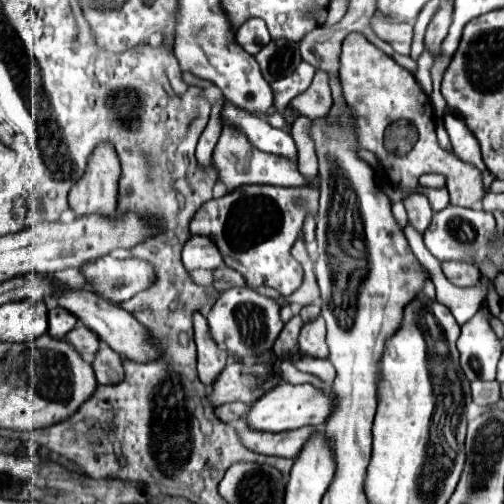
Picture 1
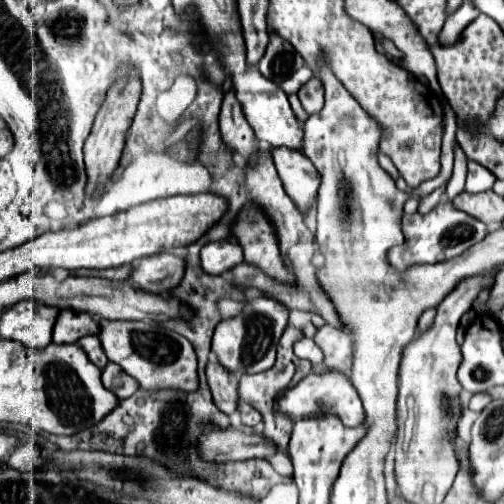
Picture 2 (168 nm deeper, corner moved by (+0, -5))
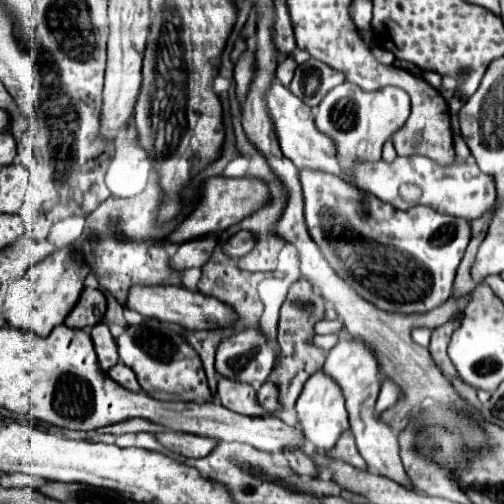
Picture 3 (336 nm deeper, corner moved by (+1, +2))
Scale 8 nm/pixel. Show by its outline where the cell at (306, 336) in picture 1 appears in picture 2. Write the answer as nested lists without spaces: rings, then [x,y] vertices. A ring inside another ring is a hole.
[[[325,324],[315,334],[317,346],[325,354],[325,366],[333,370],[341,370],[349,374],[351,354],[353,354],[353,340],[349,340],[349,334]]]

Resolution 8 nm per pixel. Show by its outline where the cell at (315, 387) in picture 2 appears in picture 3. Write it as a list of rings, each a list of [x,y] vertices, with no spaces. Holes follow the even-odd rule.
[[[356,341],[338,343],[336,347],[332,347],[328,351],[322,371],[340,385],[340,389],[346,397],[350,427],[356,437],[360,455],[364,457],[364,461],[368,465],[368,471],[384,475],[404,487],[410,487],[410,481],[402,469],[400,455],[398,455],[398,435],[394,431],[390,431],[384,423],[380,423],[374,415],[374,403],[376,403],[376,397],[380,391],[380,381],[378,381],[378,365],[376,365],[372,351],[364,349],[364,345],[356,345]]]

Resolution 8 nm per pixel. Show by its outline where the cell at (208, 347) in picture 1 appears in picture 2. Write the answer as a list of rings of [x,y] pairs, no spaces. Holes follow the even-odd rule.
[[[221,364],[207,366],[207,382],[213,392],[213,402],[225,414],[235,414],[239,400],[237,400],[237,378]]]

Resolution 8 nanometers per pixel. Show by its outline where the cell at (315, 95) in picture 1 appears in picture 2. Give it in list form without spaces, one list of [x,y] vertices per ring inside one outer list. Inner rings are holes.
[[[313,76],[309,82],[305,82],[297,92],[303,108],[307,114],[315,114],[323,108],[323,84],[317,76]]]

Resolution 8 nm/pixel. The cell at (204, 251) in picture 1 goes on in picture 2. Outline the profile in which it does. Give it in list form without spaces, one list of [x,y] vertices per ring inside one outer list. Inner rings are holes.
[[[209,242],[201,250],[201,266],[209,274],[223,274],[243,262],[243,252],[233,242]]]

